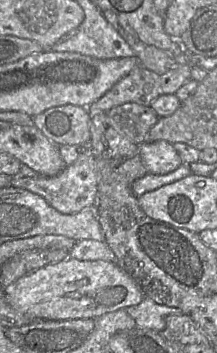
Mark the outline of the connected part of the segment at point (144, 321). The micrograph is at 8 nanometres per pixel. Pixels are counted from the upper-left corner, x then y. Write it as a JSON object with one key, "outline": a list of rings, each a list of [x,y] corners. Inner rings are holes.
{"outline":[[[148,296],[137,305],[125,308],[126,312],[135,320],[136,327],[162,332],[166,327],[168,315],[178,315],[182,311],[175,307],[165,307]]]}

